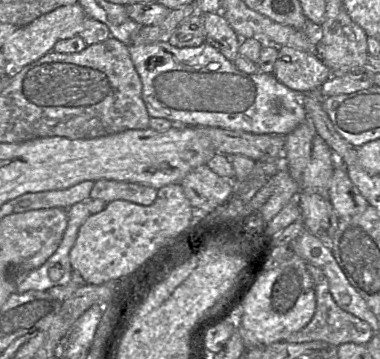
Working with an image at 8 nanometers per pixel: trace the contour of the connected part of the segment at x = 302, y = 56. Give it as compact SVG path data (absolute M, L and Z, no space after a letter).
M288 46L279 47L272 74L297 93L316 91L332 77L330 69L315 53Z

